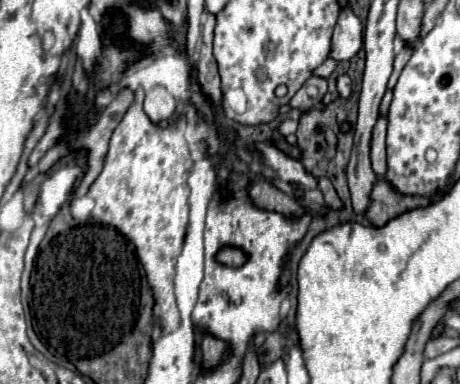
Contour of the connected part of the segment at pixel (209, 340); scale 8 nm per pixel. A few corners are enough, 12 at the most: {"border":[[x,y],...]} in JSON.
{"border":[[204,335],[200,355],[204,367],[214,367],[226,353],[226,343]]}

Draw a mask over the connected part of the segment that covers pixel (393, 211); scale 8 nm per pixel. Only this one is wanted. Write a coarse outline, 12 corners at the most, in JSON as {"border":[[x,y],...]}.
{"border":[[390,181],[372,187],[364,217],[374,227],[402,211],[424,207],[428,197],[396,193]]}

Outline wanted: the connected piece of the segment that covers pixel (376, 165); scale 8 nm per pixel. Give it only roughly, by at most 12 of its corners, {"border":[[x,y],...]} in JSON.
{"border":[[378,117],[372,133],[372,169],[386,173],[386,117]]}

